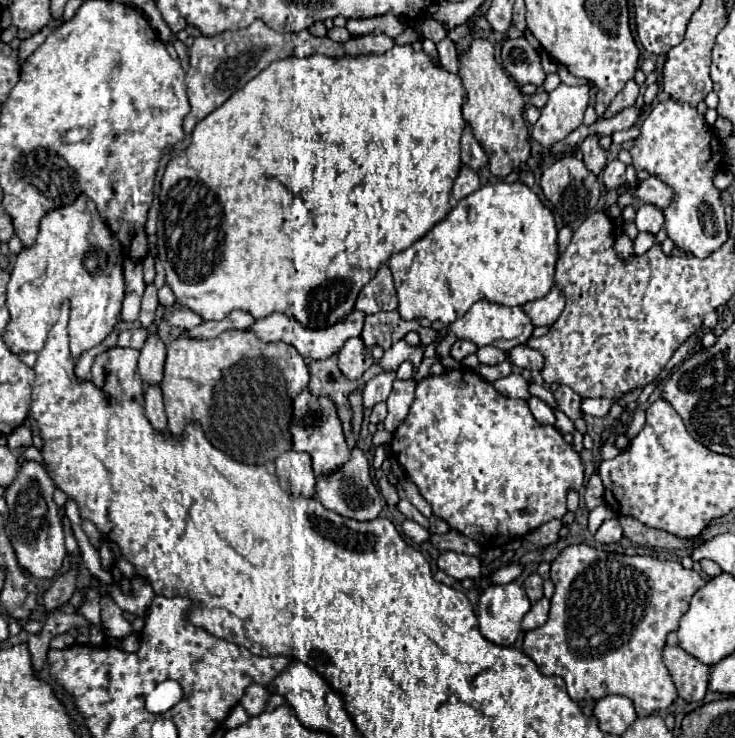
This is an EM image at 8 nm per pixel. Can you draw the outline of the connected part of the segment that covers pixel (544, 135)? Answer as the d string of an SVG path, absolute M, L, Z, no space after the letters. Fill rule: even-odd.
M557 86L541 110L539 120L533 124L531 136L541 146L549 148L563 140L575 128L583 124L583 114L589 100L587 86Z

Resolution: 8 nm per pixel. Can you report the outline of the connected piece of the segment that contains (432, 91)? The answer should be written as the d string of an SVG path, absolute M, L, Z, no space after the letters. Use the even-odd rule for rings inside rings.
M409 44L405 46L393 46L391 50L387 50L385 54L381 56L375 56L375 54L369 54L369 56L343 56L343 58L327 58L327 56L321 56L321 54L315 54L315 56L309 56L309 58L285 58L285 60L275 60L271 62L259 76L255 76L251 82L247 82L241 90L237 90L223 106L219 106L217 110L213 110L209 116L205 116L203 120L197 122L197 126L193 128L193 134L191 134L191 144L187 146L187 150L183 150L181 154L175 154L171 158L171 162L167 164L165 168L165 174L163 174L163 180L161 180L161 192L159 192L159 202L161 202L161 208L159 208L159 236L165 238L163 248L165 248L165 254L167 258L161 260L165 272L167 272L167 284L171 286L177 302L189 310L193 310L195 314L199 314L203 320L223 320L227 314L231 314L233 310L241 310L241 312L247 312L255 318L265 318L273 312L281 312L281 314L287 314L287 316L293 316L295 320L299 320L299 324L303 324L305 328L329 328L329 326L335 326L339 322L343 322L343 318L347 318L351 312L353 312L353 306L355 306L355 300L357 300L357 294L361 292L361 288L375 276L375 272L379 270L381 264L385 264L395 252L401 252L405 248L409 248L413 242L417 242L419 238L423 238L437 222L441 222L447 212L451 210L451 202L449 202L449 196L451 196L451 186L459 174L459 168L461 168L460 157L460 139L461 132L465 128L465 120L463 120L463 114L461 114L461 106L465 104L467 96L463 92L463 84L459 80L459 76L455 74L449 74L447 70L443 70L441 66L435 66L431 62L431 58L425 54L425 52L415 52Z

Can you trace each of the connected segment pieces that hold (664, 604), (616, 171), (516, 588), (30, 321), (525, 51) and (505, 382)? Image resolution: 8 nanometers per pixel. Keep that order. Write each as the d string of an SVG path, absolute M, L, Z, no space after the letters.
M587 544L567 546L551 562L551 580L555 594L549 618L543 626L525 632L523 638L523 652L535 660L539 670L547 676L561 676L571 700L601 700L607 694L621 694L633 700L639 718L669 708L677 698L677 690L661 660L665 636L679 628L691 596L707 580L699 572L683 568L681 562L657 560L655 556L625 556Z
M613 160L603 170L603 184L607 190L617 190L625 184L625 164L621 160Z
M515 582L487 588L479 600L481 634L493 644L513 646L521 630L519 624L529 608L525 590Z
M85 194L69 206L47 212L37 242L17 256L7 284L7 310L11 316L3 334L7 348L17 356L41 352L63 300L71 300L71 358L79 360L83 352L101 344L121 316L125 296L121 262L119 242L115 246L115 236Z
M523 36L503 42L501 64L519 86L523 84L541 86L545 80L545 72L543 72L539 54Z
M511 374L511 376L505 376L505 378L499 378L493 382L495 390L501 392L503 396L509 396L509 398L523 398L527 400L531 394L527 390L529 382L521 376L521 374Z

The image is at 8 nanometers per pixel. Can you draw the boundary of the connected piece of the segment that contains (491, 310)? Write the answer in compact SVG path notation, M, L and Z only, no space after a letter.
M479 300L471 306L471 310L455 320L451 326L451 332L461 338L461 340L471 340L475 346L495 346L499 350L511 350L513 346L517 344L525 344L531 334L533 334L533 324L529 320L529 316L519 308L519 306L501 306L501 304L495 304L495 302L489 302L489 300Z

